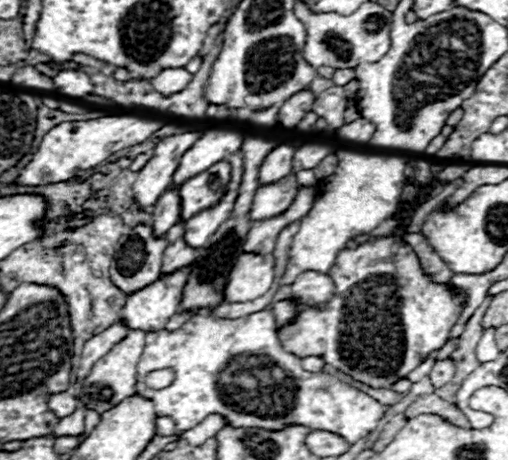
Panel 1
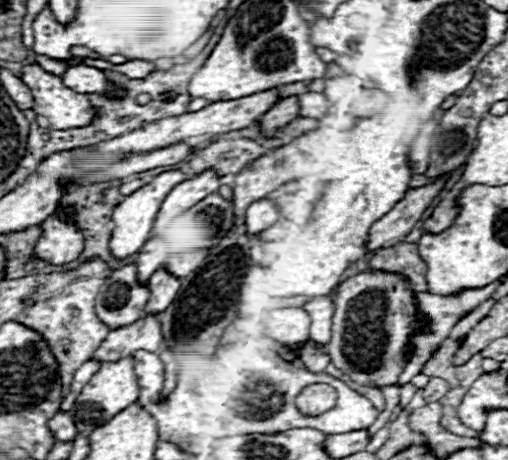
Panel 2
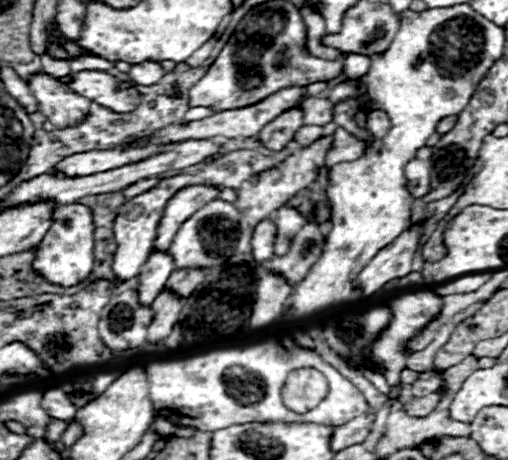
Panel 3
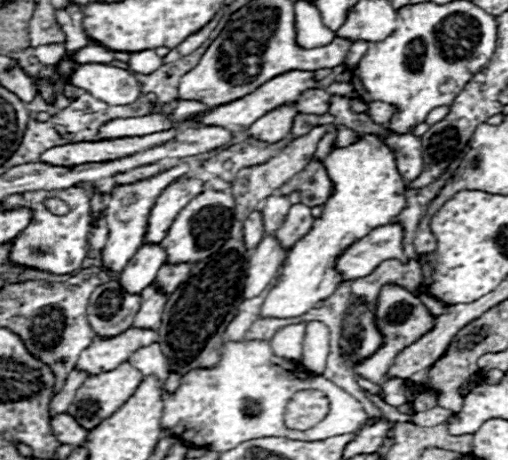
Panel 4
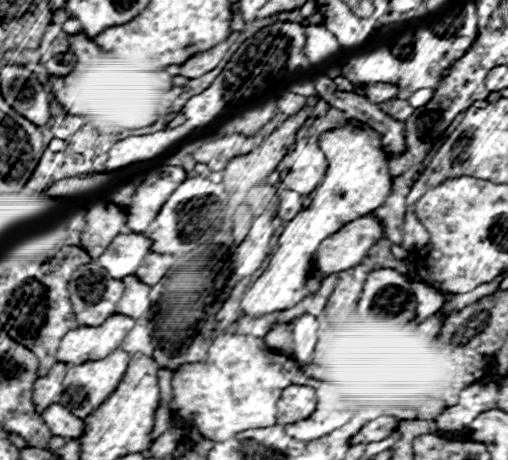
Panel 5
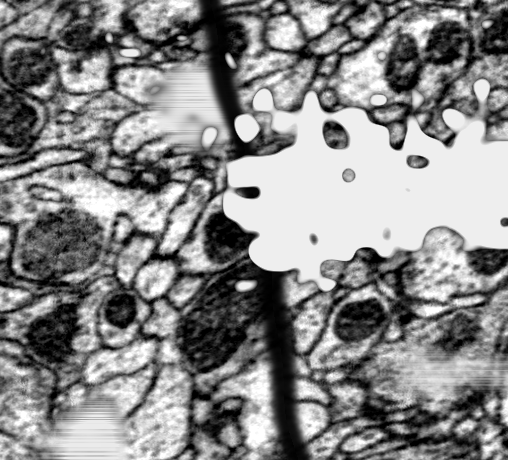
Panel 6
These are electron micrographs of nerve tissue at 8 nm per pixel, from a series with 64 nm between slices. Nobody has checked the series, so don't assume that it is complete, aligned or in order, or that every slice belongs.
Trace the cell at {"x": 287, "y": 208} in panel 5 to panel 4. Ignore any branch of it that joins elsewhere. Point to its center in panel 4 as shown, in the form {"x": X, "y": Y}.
{"x": 299, "y": 223}

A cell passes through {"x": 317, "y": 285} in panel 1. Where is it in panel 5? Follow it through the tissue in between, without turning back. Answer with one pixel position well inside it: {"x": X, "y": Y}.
{"x": 306, "y": 329}

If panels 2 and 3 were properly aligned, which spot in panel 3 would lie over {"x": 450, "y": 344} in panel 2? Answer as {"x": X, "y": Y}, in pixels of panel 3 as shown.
{"x": 444, "y": 339}

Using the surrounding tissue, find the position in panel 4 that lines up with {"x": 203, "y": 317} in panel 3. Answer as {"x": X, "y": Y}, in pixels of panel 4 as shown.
{"x": 195, "y": 295}

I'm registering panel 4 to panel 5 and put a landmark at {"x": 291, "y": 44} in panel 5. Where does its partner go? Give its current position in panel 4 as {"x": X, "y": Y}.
{"x": 277, "y": 22}

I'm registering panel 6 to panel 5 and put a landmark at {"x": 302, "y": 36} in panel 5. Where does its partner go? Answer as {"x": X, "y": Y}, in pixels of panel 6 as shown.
{"x": 263, "y": 20}

